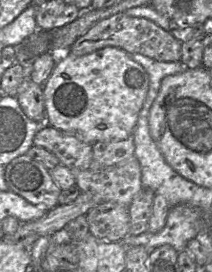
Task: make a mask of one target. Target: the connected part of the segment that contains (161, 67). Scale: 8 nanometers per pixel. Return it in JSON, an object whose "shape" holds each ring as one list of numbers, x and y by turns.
{"shape":[[134,54,132,56,149,74,150,87,144,104,151,105,151,109,156,100,156,95,160,92,162,81,169,75,181,73,188,69,182,61,157,61,142,54]]}

